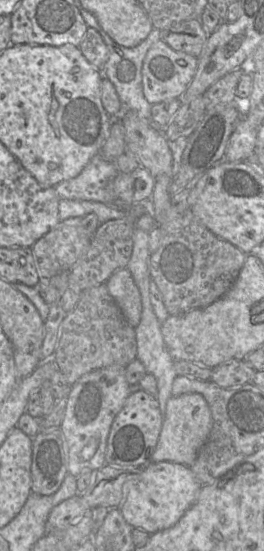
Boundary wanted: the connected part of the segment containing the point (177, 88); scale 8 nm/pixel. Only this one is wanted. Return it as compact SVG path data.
M162 39L148 50L142 66L146 100L154 105L181 97L195 76L198 58L175 51Z

